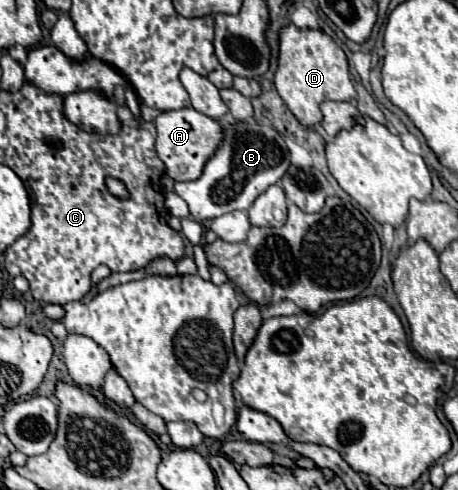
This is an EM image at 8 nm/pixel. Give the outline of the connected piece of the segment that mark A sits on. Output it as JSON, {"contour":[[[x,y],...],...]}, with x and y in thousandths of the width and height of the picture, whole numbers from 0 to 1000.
{"contour":[[[395,220],[395,224],[352,229],[338,241],[338,257],[343,257],[338,302],[343,302],[347,322],[360,335],[360,355],[373,359],[373,363],[426,367],[430,359],[439,359],[448,331],[483,298],[487,257],[474,245],[430,229],[426,220]]]}

